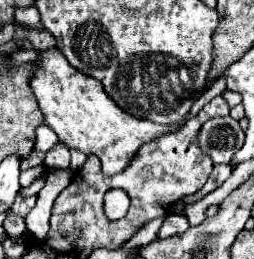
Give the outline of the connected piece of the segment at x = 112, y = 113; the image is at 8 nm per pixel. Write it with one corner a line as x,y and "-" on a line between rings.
57,49
41,51
41,59
35,63
37,63
37,69
31,79
31,87
39,101
41,113
45,115
45,123
59,135
59,139
69,149
77,149
77,151
85,153
87,157
89,155
99,157
101,171
105,175
115,175
115,173
125,171
129,167
129,163
135,159
141,145
157,139
161,135
179,131
179,127
197,115
206,103
227,90
224,76
220,77
193,103
190,112
181,123
155,125
147,119
137,119
137,117
125,113
123,109
119,109
119,105
115,105
115,101
103,91
103,85
99,81
73,69
65,61
65,57
59,55

